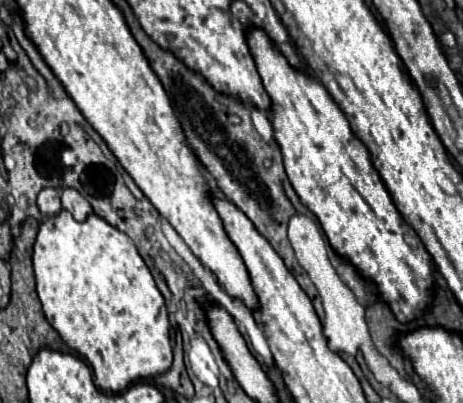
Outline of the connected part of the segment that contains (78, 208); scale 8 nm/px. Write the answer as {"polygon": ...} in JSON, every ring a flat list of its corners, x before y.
{"polygon":[[70,187,62,189,62,207,70,211,78,221,84,221,92,213,90,203,76,189,70,189]]}

